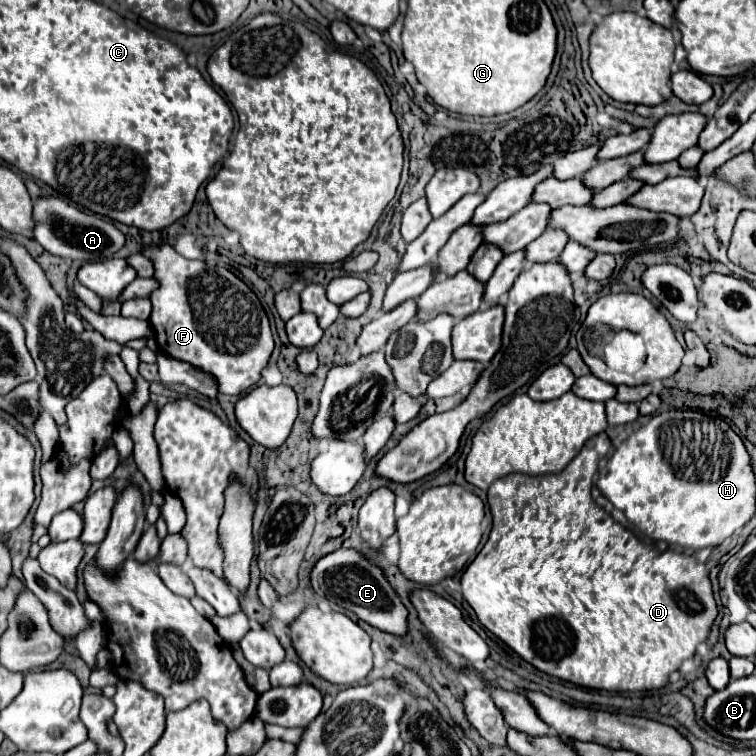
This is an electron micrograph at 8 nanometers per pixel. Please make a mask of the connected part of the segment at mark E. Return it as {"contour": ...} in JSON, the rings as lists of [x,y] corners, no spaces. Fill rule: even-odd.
{"contour":[[[341,547],[331,551],[329,555],[319,557],[311,569],[311,585],[317,595],[329,599],[345,611],[355,613],[359,619],[389,635],[399,637],[409,633],[409,609],[387,581],[383,569],[351,547]]]}

